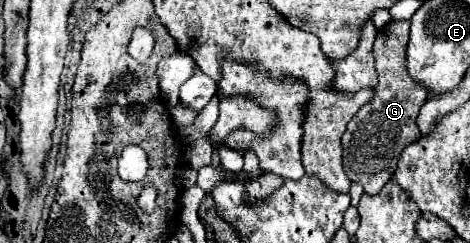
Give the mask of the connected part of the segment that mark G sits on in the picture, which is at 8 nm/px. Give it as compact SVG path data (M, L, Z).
M388 22L378 30L374 42L378 86L372 102L362 106L358 114L348 122L342 136L344 148L344 172L346 176L364 186L368 196L376 196L382 186L392 178L400 152L418 138L416 116L420 106L426 102L426 90L414 82L406 72L406 44L408 44L410 22Z

